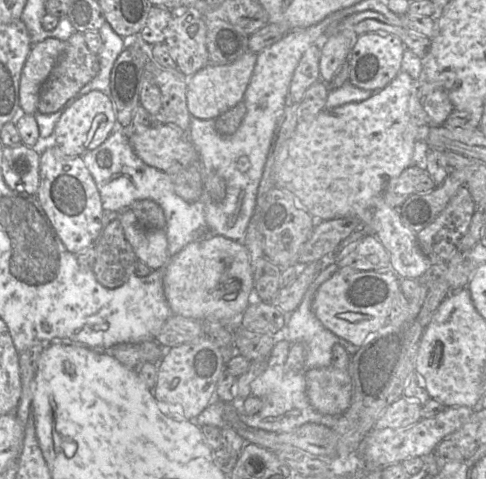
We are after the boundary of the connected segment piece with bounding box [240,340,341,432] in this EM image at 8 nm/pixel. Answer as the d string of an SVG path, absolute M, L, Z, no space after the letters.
M280 340L275 342L267 360L268 364L262 374L260 374L251 383L251 395L260 398L264 405L262 409L254 415L246 415L241 411L240 404L240 418L247 426L257 429L262 429L270 432L291 432L305 423L327 424L329 428L340 422L341 415L327 415L316 411L308 401L306 395L306 382L304 371L291 372L286 369L286 360L289 352L290 342L287 340Z

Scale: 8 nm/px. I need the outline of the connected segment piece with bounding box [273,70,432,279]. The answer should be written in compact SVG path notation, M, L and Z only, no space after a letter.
M401 70L387 86L374 91L368 99L324 110L309 121L300 121L273 166L275 186L293 196L298 208L308 212L314 219L324 221L343 217L357 219L388 251L390 269L399 278L409 279L419 278L432 263L421 250L417 233L401 222L395 208L385 203L383 191L392 179L412 165L416 127L409 114L409 99L411 93L416 91L417 84L407 72Z

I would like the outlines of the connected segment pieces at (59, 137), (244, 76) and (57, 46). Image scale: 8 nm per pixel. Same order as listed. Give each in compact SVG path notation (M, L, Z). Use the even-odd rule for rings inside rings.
M93 90L80 97L62 113L55 125L53 138L47 143L56 145L68 157L82 157L102 144L118 126L110 97L101 91Z
M247 52L233 63L218 65L209 63L188 78L187 108L191 116L199 119L216 119L218 116L243 100L251 79L257 54Z
M47 38L32 45L20 78L19 104L23 113L34 115L38 111L42 86L65 52L66 45L67 41L57 38Z

